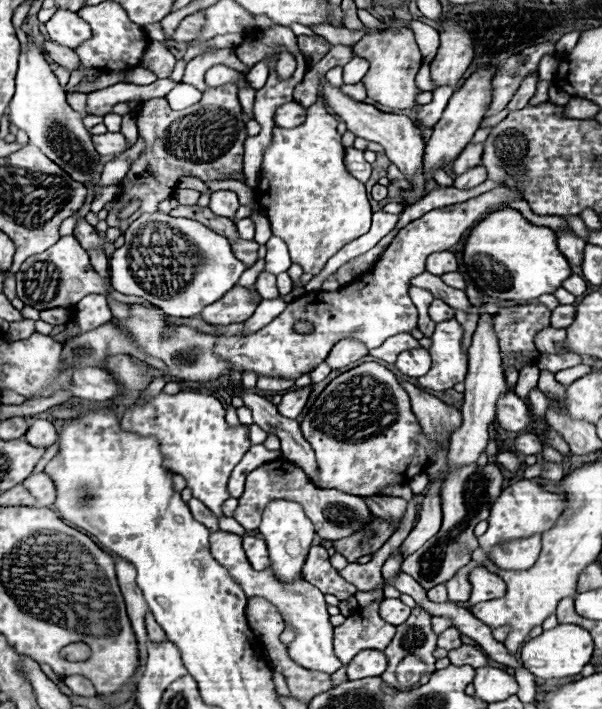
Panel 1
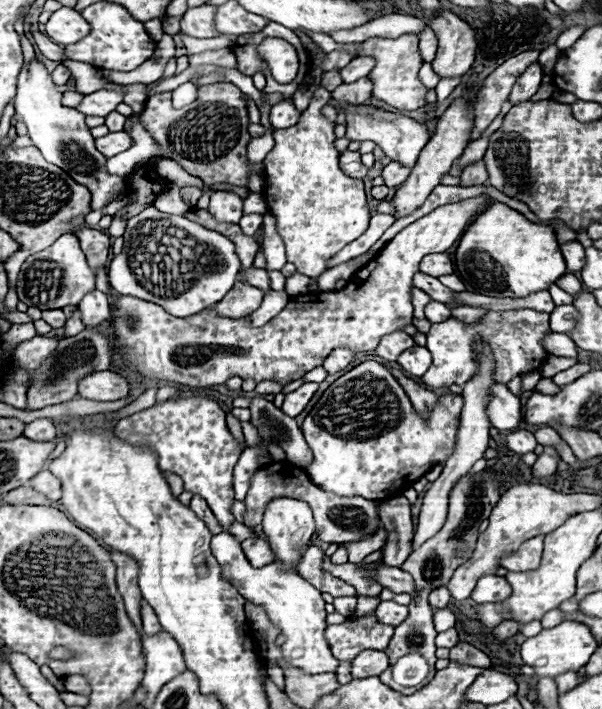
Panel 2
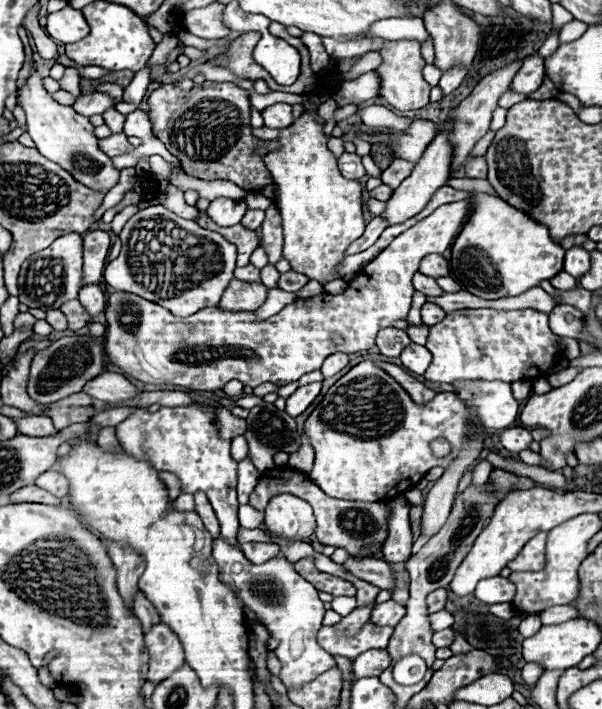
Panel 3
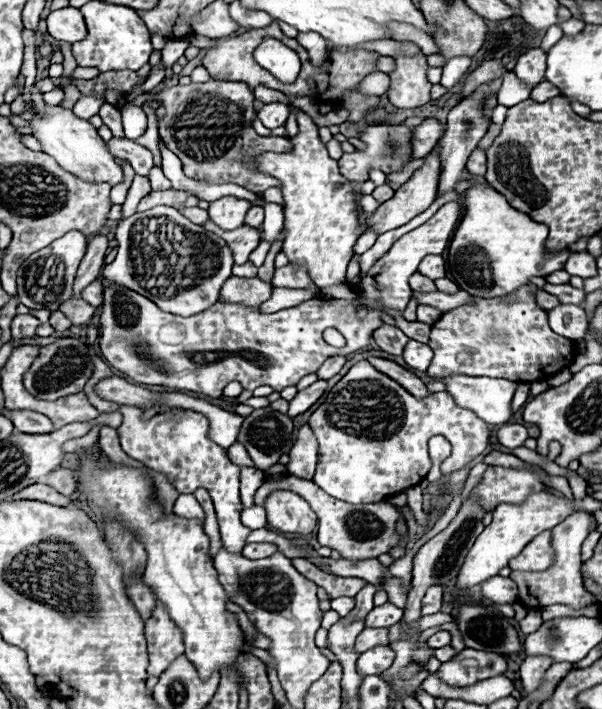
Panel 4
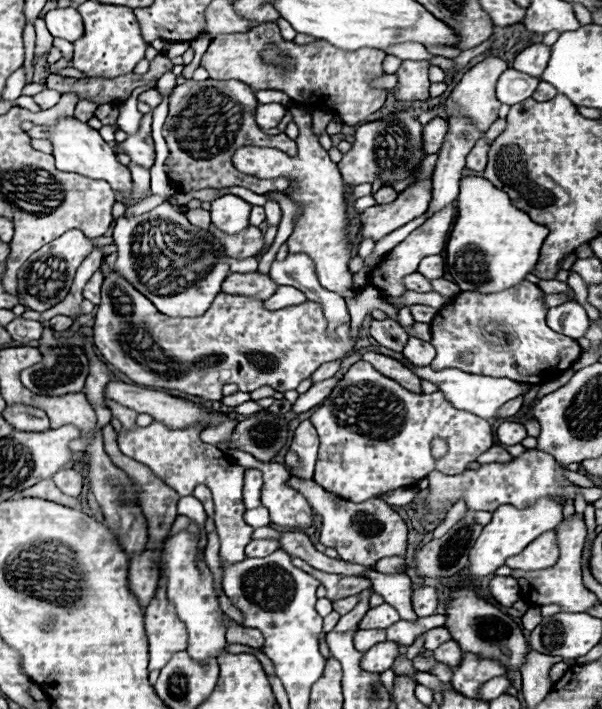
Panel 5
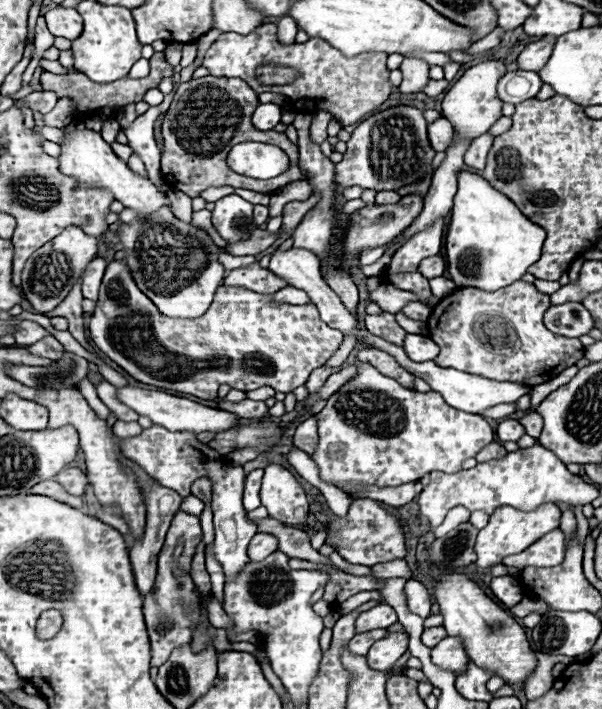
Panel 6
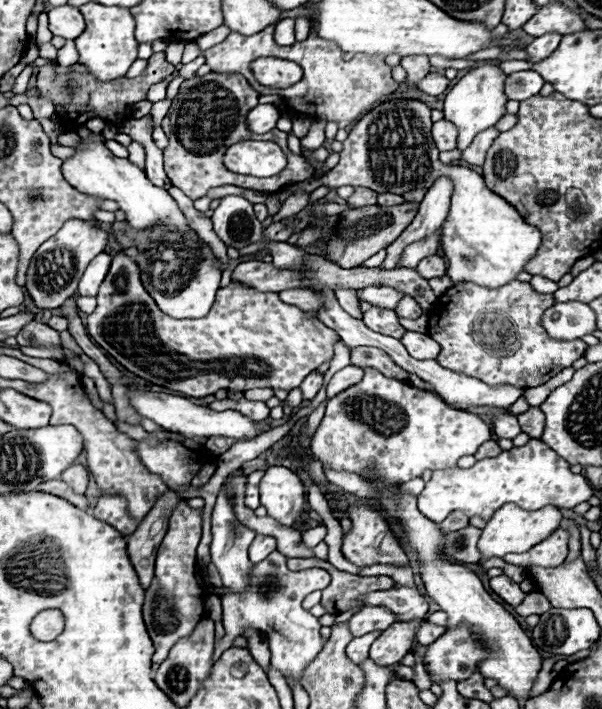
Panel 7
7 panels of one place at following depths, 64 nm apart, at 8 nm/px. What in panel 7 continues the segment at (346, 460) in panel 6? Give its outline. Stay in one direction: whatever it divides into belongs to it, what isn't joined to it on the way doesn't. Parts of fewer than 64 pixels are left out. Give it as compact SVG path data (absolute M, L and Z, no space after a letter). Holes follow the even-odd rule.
M364 368L364 378L358 384L328 400L326 414L312 438L310 452L314 460L330 464L332 470L350 472L364 478L370 470L374 476L368 478L398 486L410 482L412 478L420 478L424 470L446 470L456 466L462 456L472 456L484 442L490 440L490 436L490 426L478 414L456 410L438 394L418 390L410 384L400 384L396 378L386 378L372 368Z

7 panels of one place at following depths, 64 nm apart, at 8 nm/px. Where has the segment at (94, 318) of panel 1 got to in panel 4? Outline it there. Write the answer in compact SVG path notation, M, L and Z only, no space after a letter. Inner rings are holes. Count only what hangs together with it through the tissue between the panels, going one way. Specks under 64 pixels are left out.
M100 280L92 282L82 290L82 300L86 300L90 306L98 308L103 303L103 283Z

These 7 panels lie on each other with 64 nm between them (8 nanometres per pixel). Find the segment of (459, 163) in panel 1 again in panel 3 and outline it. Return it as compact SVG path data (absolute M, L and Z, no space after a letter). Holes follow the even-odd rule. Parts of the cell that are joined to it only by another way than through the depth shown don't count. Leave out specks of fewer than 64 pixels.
M488 132L482 140L478 140L476 146L474 146L472 152L470 152L470 158L472 158L472 156L484 156L486 150L488 150L488 146L492 144L492 136L494 136L494 132Z

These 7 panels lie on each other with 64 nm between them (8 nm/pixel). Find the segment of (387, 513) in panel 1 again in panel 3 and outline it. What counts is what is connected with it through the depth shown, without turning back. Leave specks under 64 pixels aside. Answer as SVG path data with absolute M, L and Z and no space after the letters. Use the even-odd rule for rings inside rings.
M398 496L388 502L390 516L388 516L388 538L382 544L384 560L390 564L406 562L412 552L412 530L410 530L410 504L404 496Z

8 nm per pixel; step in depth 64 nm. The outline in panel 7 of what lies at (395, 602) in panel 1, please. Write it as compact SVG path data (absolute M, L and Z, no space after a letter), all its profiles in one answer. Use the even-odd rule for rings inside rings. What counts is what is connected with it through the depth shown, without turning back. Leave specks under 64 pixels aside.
M366 606L358 614L350 618L350 632L352 636L364 636L374 630L386 630L390 624L396 622L396 614L388 608L378 608L378 606Z

